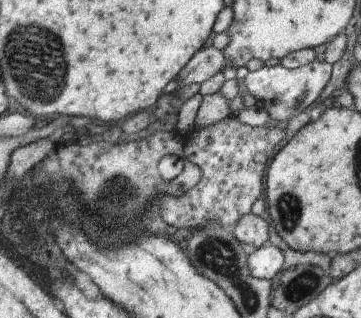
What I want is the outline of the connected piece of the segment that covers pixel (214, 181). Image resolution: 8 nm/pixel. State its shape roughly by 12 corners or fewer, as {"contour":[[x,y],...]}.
{"contour":[[227,116],[182,134],[201,179],[164,220],[233,228],[263,196],[284,126]]}

